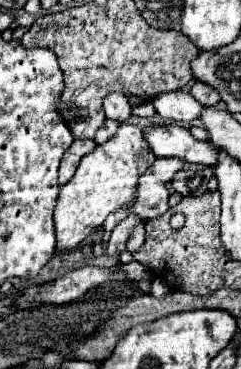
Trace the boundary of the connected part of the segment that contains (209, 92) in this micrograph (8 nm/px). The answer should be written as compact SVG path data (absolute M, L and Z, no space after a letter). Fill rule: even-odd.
M195 82L195 84L193 84L191 96L193 96L199 104L203 104L203 106L215 106L215 104L221 100L219 92L215 92L211 86L207 86L207 84L203 84L203 82Z

